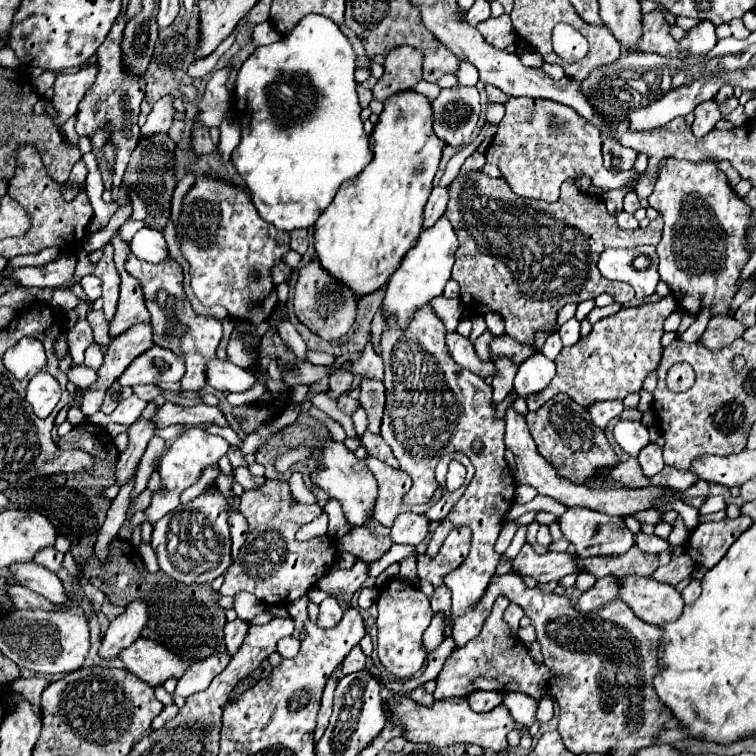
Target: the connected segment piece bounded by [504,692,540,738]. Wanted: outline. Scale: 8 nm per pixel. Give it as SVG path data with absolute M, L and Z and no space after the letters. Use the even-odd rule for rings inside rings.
M506 692L504 706L510 710L516 724L528 726L528 734L534 738L538 728L540 728L540 722L536 720L536 706L538 706L536 700L530 700L528 696L522 696L522 694Z

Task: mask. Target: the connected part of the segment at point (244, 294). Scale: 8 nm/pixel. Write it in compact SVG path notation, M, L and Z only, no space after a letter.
M198 178L184 200L176 236L190 262L192 290L204 306L220 304L232 318L252 324L270 318L278 300L268 270L282 262L282 254L290 250L290 234L264 222L240 188L214 178Z

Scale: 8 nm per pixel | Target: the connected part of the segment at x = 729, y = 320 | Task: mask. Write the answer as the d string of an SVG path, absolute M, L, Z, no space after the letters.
M716 314L710 322L708 322L708 328L706 332L702 334L700 338L700 344L704 344L706 348L710 350L716 350L716 348L722 348L724 344L730 344L732 340L740 338L744 332L744 326L734 320L732 316L722 316L722 314Z

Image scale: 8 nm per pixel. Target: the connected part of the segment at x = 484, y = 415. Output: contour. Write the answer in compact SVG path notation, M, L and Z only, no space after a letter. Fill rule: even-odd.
M422 308L420 312L416 312L416 320L412 320L412 324L408 324L408 328L404 328L404 330L392 328L388 324L386 332L382 334L382 360L384 360L384 368L386 368L386 372L384 372L386 408L384 408L382 432L380 434L386 440L386 444L392 448L392 452L394 452L396 460L400 462L402 470L408 472L412 482L414 482L408 496L404 498L404 502L406 504L426 504L426 502L432 500L432 496L438 488L438 482L434 478L434 468L444 454L462 452L470 458L470 462L476 468L474 482L468 484L462 500L454 504L450 514L442 520L442 523L433 532L425 551L426 556L434 558L436 552L440 550L442 542L446 540L448 532L454 528L462 528L462 526L472 528L470 554L466 556L466 560L456 570L452 570L444 576L444 584L452 592L452 622L454 622L454 618L460 616L460 612L466 612L466 608L472 608L472 604L476 604L480 600L480 596L484 594L484 590L488 586L488 580L494 576L496 564L500 562L500 556L494 552L494 542L496 542L496 538L502 530L504 516L506 516L506 512L512 506L514 496L516 496L516 480L514 480L514 474L504 460L504 450L506 450L506 446L504 446L504 420L494 420L496 406L490 402L492 388L480 376L468 372L466 368L458 366L452 360L448 346L446 346L446 328L444 328L442 320L434 314L432 308ZM474 440L480 440L484 444L482 454L472 452Z

